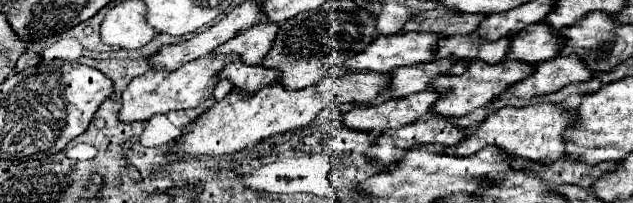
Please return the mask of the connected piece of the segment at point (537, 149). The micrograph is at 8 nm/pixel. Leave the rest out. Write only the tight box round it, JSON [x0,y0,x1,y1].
[442,103,572,165]

